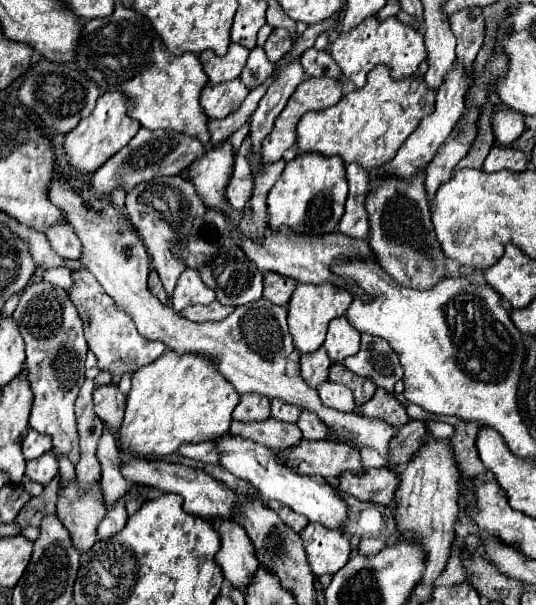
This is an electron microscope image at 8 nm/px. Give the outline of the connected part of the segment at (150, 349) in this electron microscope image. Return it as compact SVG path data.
M74 270L72 280L74 284L68 290L70 300L78 308L78 314L84 322L84 336L88 340L90 352L94 352L98 358L98 370L110 372L112 384L118 384L124 374L136 372L138 368L154 362L166 350L162 342L148 340L136 330L132 318L114 304L114 300L104 292L104 288L94 280L88 270Z

